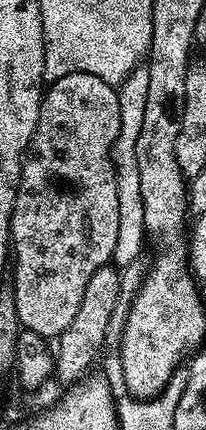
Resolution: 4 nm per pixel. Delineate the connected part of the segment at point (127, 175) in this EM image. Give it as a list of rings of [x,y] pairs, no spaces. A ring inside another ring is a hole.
[[[137,68],[125,82],[118,87],[120,95],[120,131],[112,146],[112,163],[116,165],[118,180],[118,244],[114,244],[112,262],[123,268],[137,261],[146,246],[144,228],[144,209],[142,208],[142,183],[138,177],[136,159],[136,141],[138,132],[142,132],[142,115],[146,112],[146,88],[150,88],[147,69]]]

